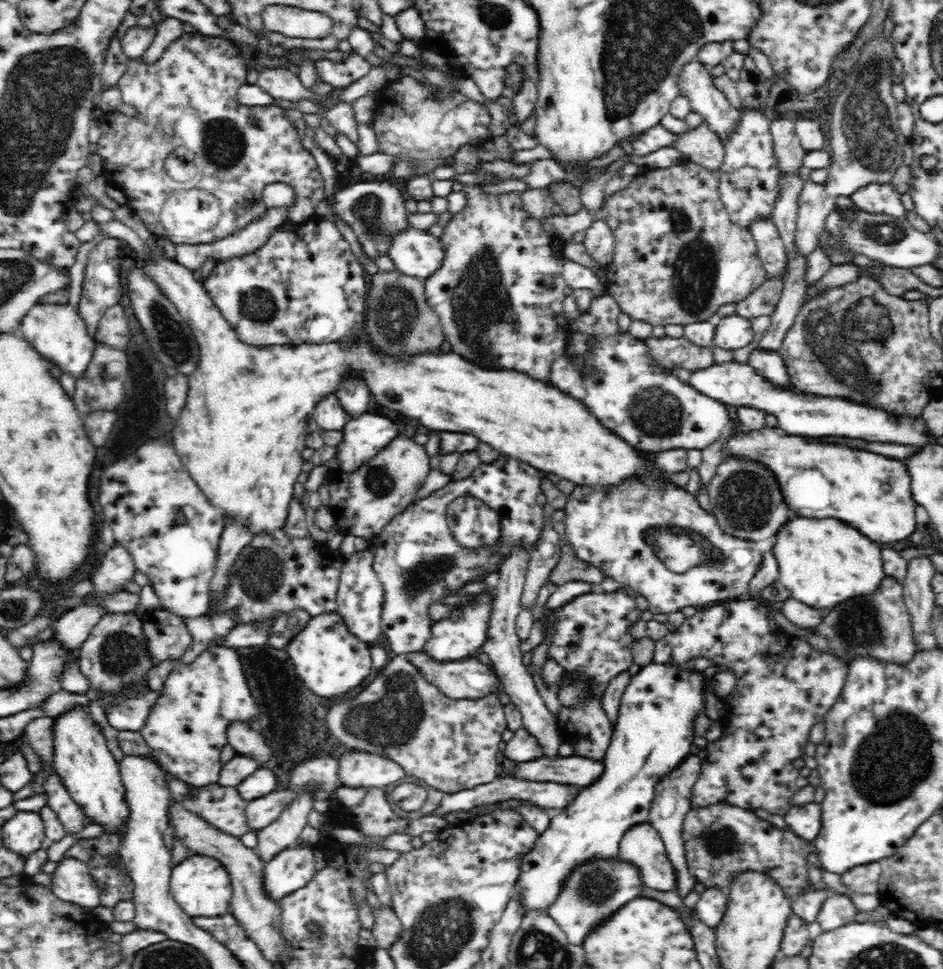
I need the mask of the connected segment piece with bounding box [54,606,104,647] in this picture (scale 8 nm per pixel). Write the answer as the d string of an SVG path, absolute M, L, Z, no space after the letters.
M78 606L72 612L66 612L54 624L54 635L66 641L70 647L81 646L88 636L92 625L104 614L93 606Z

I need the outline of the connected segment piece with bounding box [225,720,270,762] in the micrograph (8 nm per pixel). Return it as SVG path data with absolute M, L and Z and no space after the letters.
M230 720L225 726L226 743L237 752L252 752L264 762L268 758L268 747L264 738L245 720Z

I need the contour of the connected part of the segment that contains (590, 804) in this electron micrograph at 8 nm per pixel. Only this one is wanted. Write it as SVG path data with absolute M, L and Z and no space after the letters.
M648 661L640 666L636 674L630 675L620 704L616 722L612 725L612 734L606 754L603 758L601 773L588 785L581 789L578 796L568 807L554 812L548 826L541 830L533 840L531 849L524 854L521 871L517 880L522 885L522 901L528 907L546 908L555 897L561 878L569 868L582 859L592 855L615 855L619 844L633 826L648 822L649 813L659 782L675 772L686 758L695 753L696 720L704 714L706 698L718 694L716 667L708 670L688 668L686 663L676 661Z

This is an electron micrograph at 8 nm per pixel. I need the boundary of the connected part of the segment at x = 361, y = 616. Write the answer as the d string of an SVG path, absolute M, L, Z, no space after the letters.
M365 550L358 552L352 558L343 562L343 568L339 576L339 583L335 597L333 598L334 612L341 621L349 628L349 631L360 642L374 646L380 638L381 631L381 590L380 581L371 567L371 552Z

